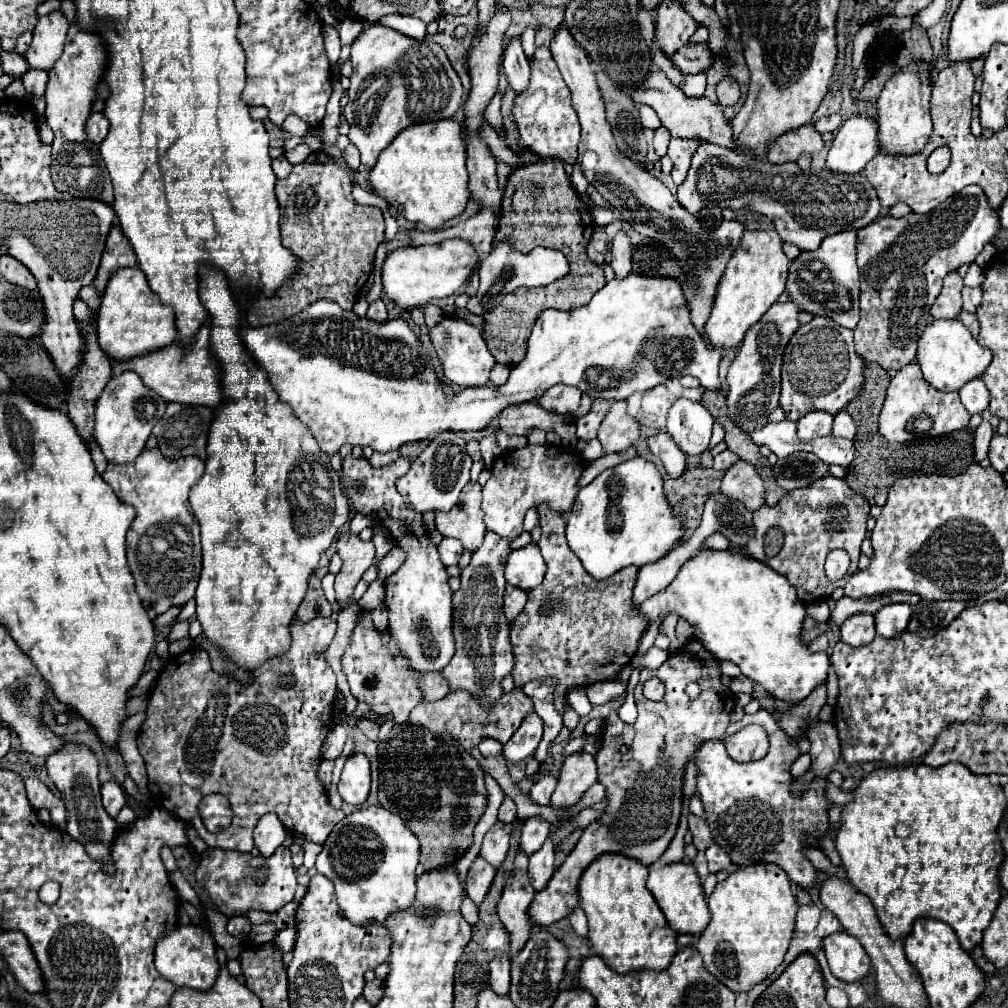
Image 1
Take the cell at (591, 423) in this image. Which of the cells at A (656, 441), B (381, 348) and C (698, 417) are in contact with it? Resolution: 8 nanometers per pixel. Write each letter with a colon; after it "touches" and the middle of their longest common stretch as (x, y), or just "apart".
A: apart
B: touches (604, 398)
C: apart

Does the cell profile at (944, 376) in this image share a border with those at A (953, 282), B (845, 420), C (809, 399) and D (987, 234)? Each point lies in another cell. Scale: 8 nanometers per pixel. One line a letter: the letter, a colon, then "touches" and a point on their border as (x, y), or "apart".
A: touches (944, 318)
B: apart
C: apart
D: touches (917, 339)

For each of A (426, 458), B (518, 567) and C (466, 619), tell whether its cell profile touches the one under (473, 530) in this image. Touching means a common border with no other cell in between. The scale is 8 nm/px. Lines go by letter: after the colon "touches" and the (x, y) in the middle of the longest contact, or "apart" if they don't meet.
A: touches (451, 508)
B: apart
C: touches (480, 543)

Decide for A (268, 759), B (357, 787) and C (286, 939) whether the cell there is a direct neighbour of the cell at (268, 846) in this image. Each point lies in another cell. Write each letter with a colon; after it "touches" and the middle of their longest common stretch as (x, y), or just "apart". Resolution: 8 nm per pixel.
A: touches (259, 820)
B: apart
C: apart

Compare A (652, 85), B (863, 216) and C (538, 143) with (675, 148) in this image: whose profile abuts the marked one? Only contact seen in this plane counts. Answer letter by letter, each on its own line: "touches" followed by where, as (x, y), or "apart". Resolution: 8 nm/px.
A: touches (688, 137)
B: touches (690, 163)
C: apart

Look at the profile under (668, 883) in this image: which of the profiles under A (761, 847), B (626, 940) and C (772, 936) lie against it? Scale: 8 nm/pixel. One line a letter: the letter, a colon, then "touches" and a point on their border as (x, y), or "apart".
A: apart
B: touches (658, 905)
C: touches (710, 914)

